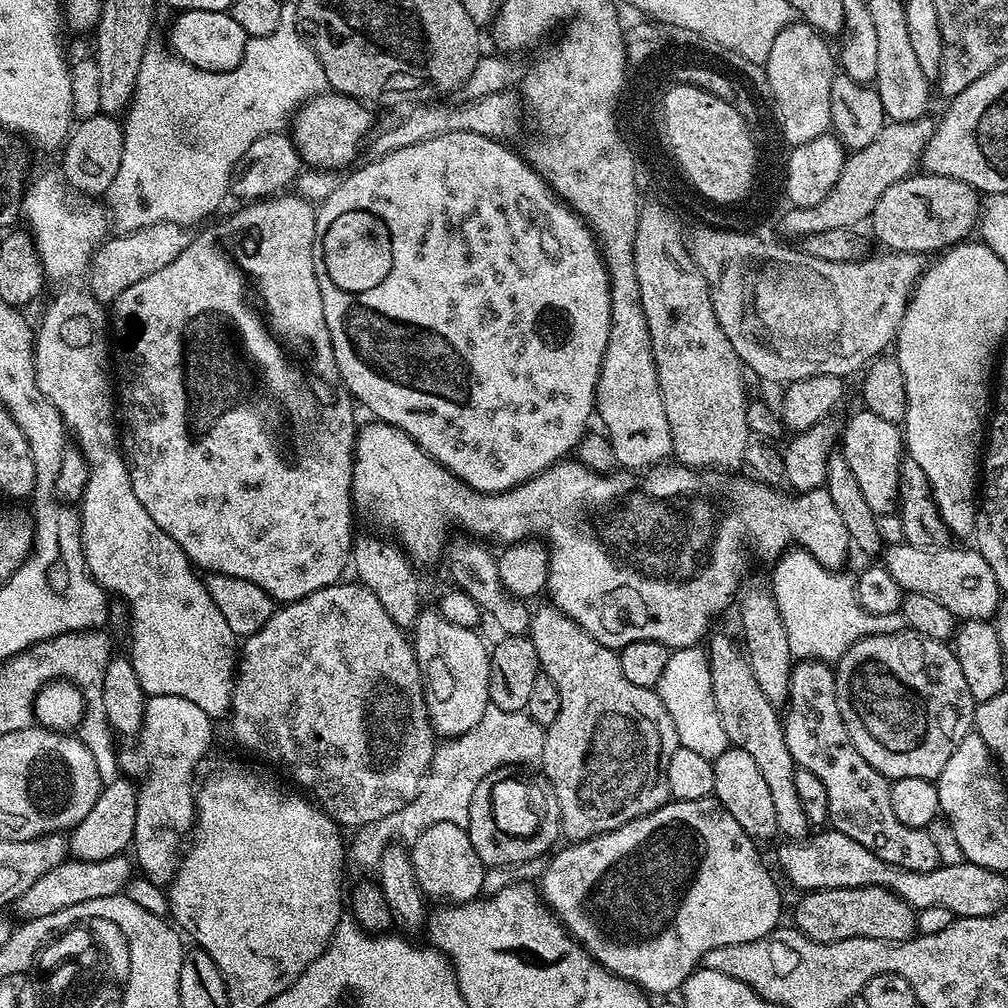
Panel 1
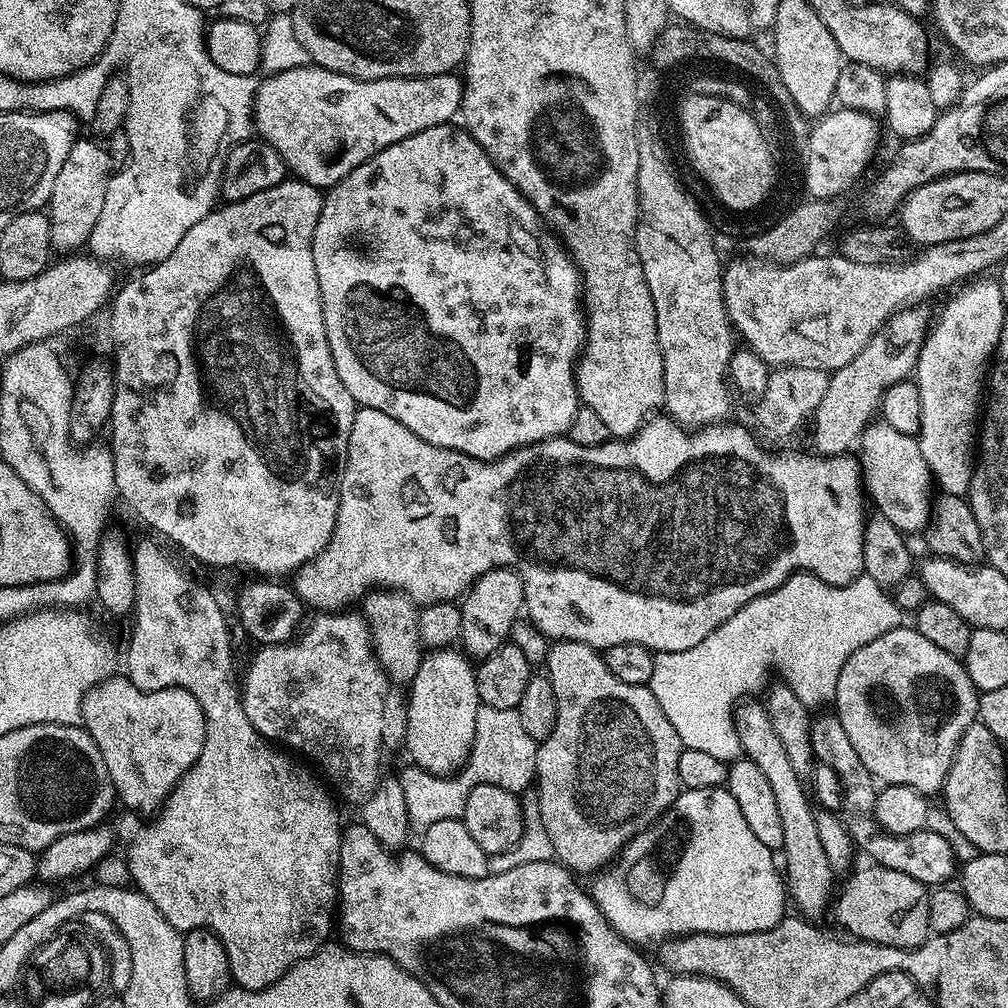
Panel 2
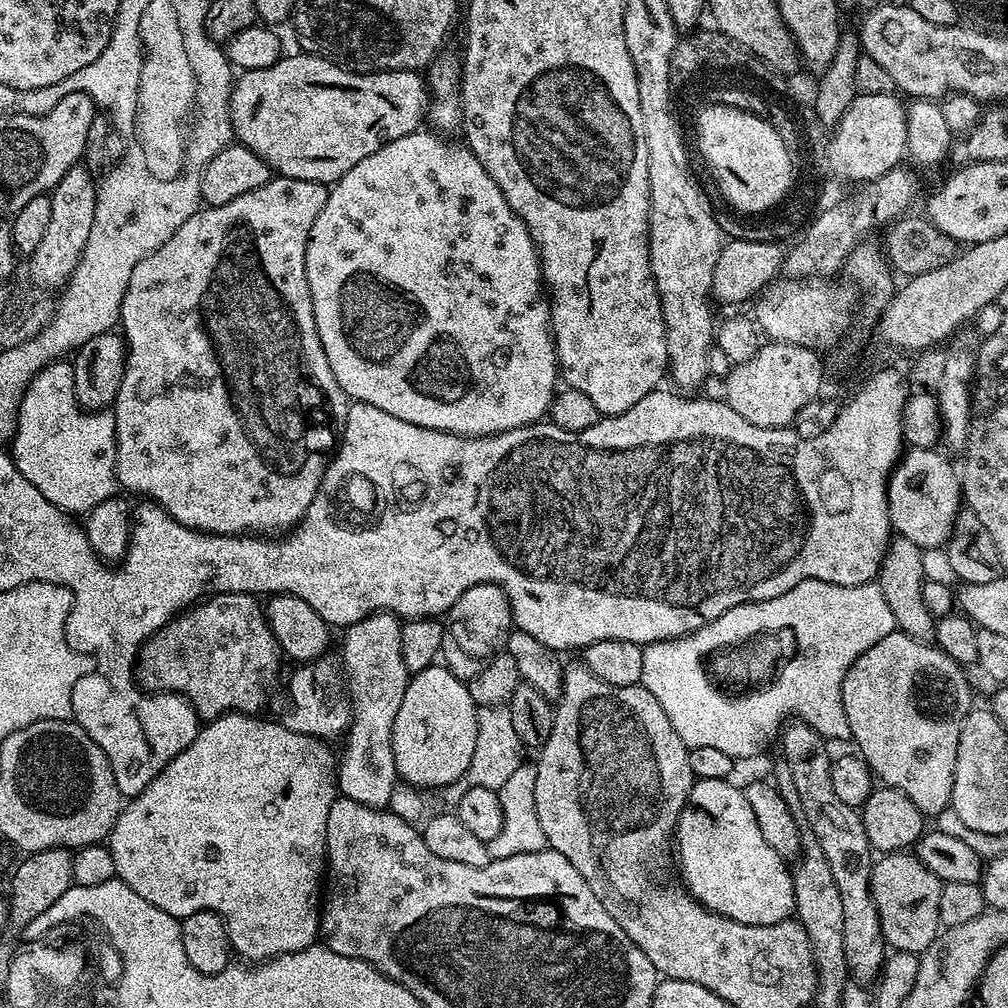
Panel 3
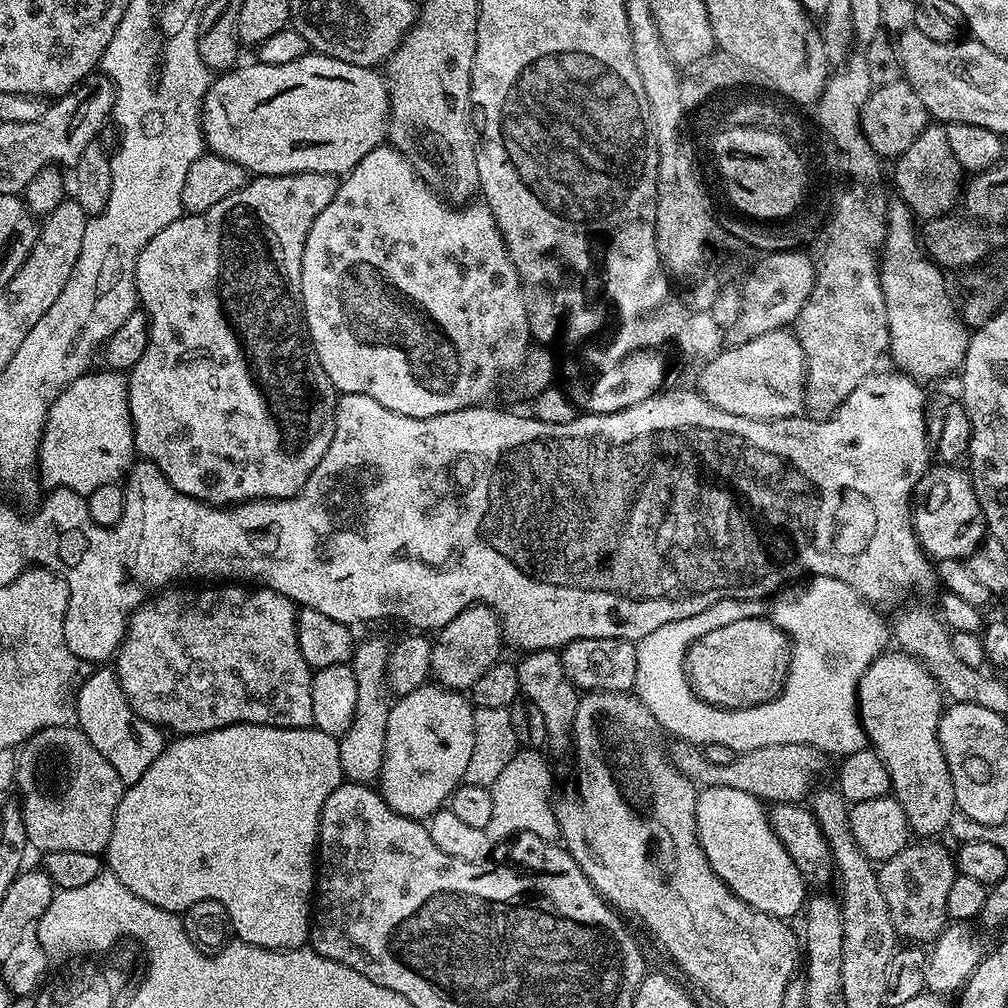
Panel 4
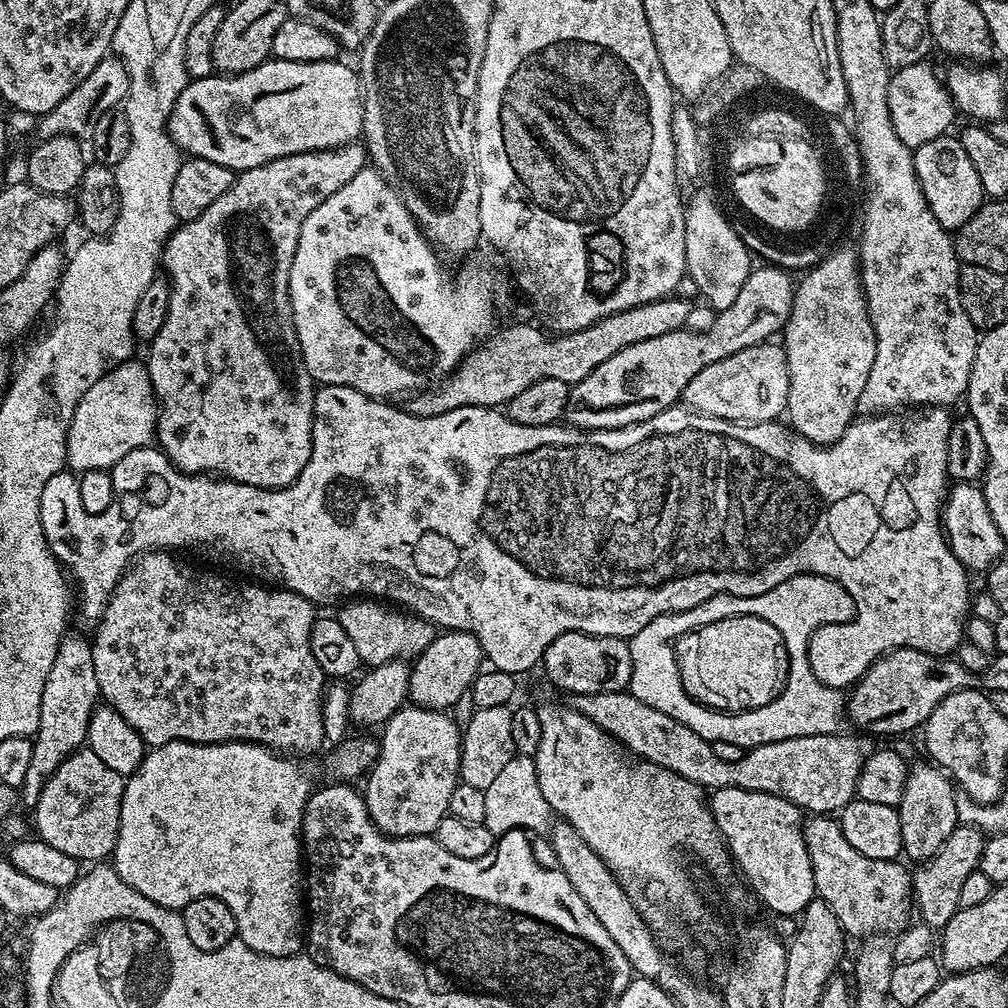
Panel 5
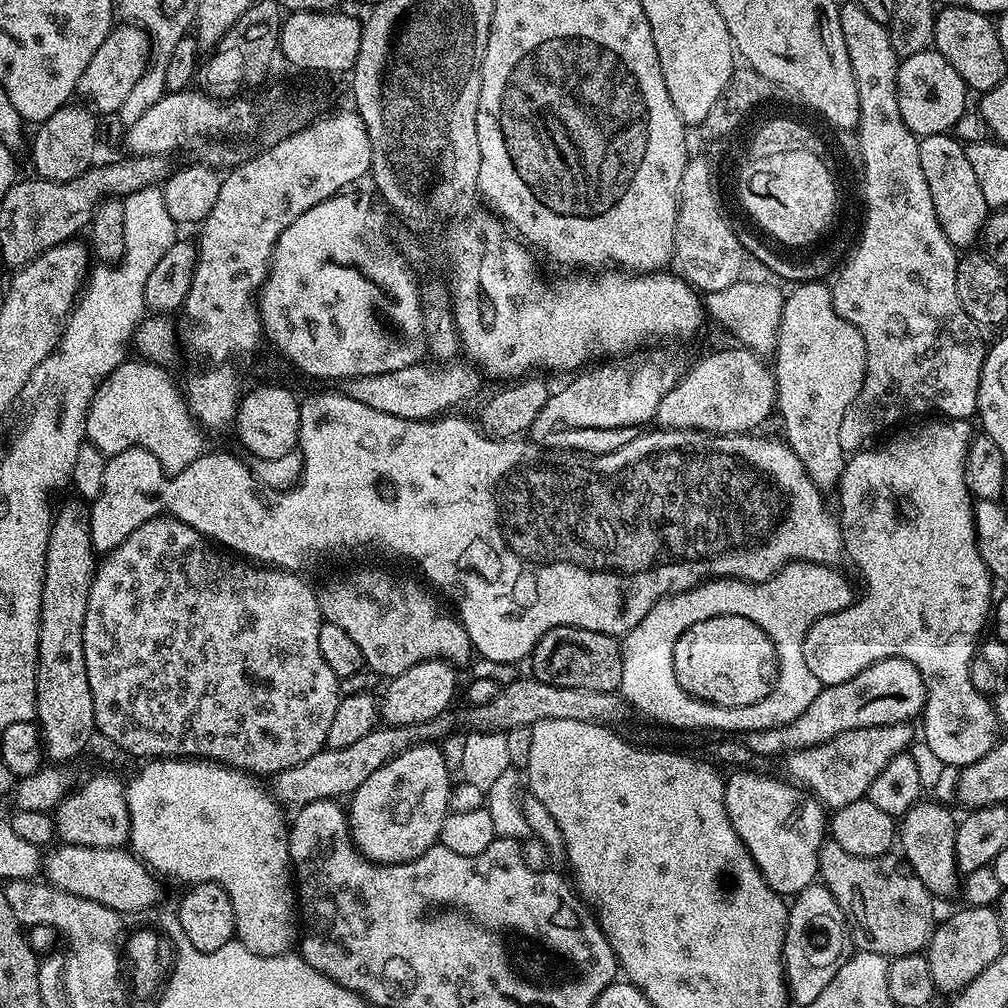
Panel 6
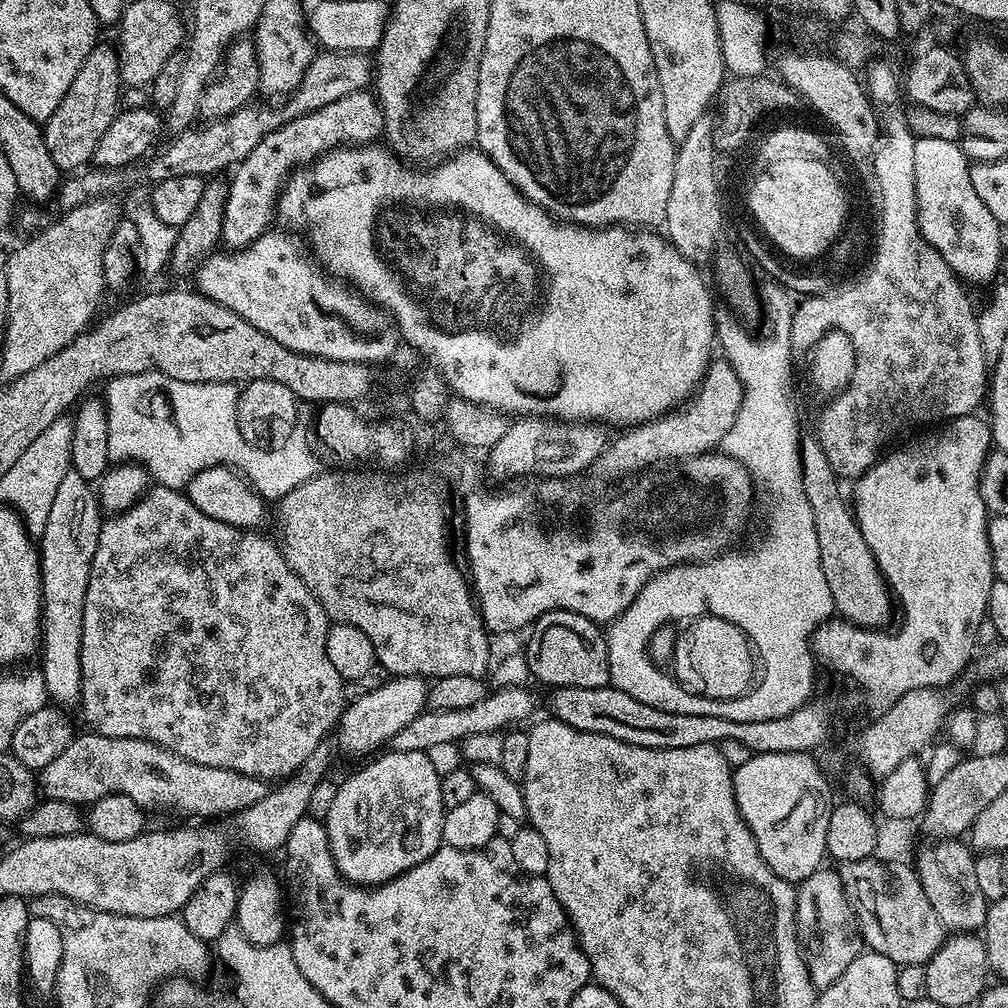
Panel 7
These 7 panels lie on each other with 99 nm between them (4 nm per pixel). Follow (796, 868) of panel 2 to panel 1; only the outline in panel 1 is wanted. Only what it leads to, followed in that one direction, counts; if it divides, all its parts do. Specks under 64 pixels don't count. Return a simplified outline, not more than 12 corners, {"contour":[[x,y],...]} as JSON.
{"contour":[[714,636],[712,693],[731,747],[754,758],[779,835],[809,835],[781,713],[741,645]]}

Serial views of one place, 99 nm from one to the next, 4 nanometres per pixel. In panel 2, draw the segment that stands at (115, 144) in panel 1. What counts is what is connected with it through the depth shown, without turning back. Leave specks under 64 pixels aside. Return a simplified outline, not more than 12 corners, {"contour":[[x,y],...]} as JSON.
{"contour":[[77,138],[46,205],[52,247],[87,245],[112,160]]}

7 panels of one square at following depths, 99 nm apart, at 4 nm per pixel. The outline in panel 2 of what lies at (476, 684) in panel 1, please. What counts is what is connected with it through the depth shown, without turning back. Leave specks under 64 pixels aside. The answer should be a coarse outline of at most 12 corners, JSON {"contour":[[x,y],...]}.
{"contour":[[452,646],[421,659],[403,747],[450,776],[474,742],[476,668]]}

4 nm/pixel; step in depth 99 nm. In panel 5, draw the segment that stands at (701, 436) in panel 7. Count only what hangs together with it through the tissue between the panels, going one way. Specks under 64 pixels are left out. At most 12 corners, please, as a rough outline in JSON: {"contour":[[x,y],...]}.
{"contour":[[776,342],[690,378],[694,412],[742,424],[785,415],[790,374]]}

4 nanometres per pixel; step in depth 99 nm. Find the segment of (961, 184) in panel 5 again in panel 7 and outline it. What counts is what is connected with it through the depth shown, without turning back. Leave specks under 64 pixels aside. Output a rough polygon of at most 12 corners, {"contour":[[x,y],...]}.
{"contour":[[957,142],[914,146],[921,234],[961,281],[997,279],[1002,226]]}

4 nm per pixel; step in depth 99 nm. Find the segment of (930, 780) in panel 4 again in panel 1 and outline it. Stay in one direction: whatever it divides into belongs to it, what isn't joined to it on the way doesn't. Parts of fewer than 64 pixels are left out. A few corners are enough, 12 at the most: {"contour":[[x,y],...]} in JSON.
{"contour":[[864,636],[842,722],[889,781],[936,780],[977,701],[945,641]]}

